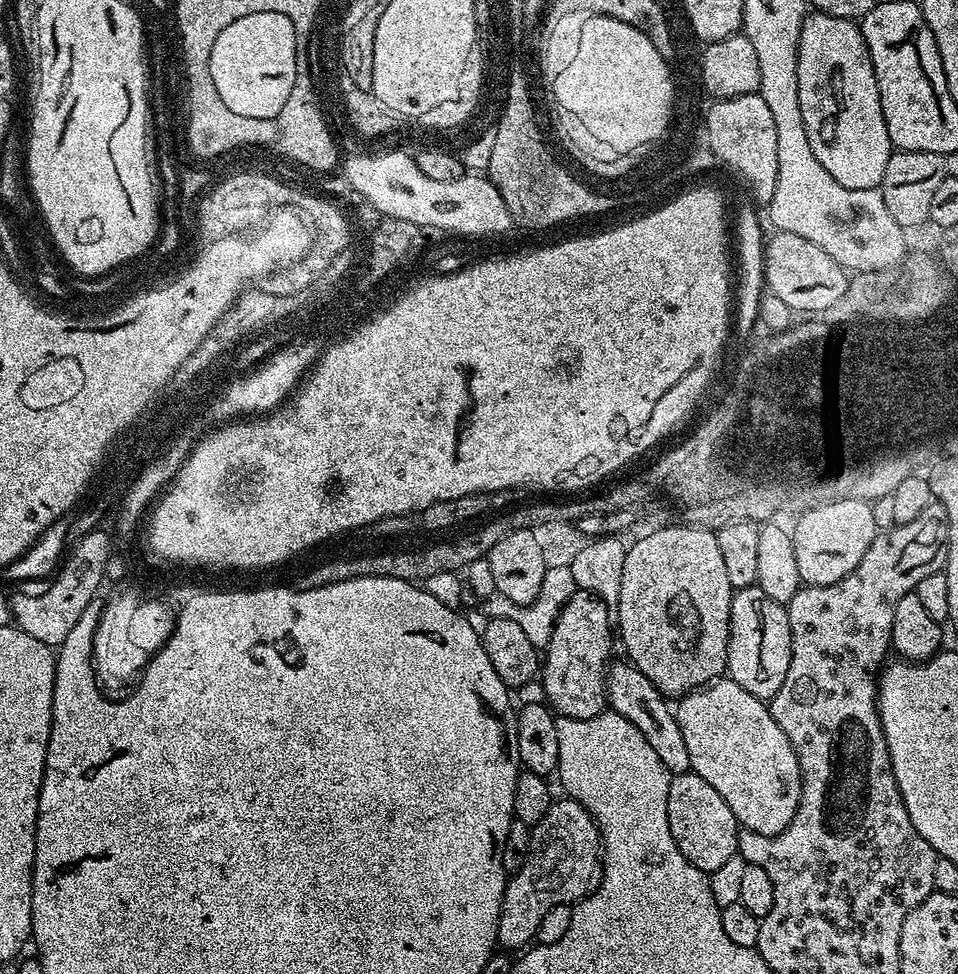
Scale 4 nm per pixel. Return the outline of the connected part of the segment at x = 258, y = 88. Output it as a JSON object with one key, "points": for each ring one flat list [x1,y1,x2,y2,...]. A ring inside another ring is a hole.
{"points":[[275,15,249,16,231,23,220,36,212,56,212,76,216,76,220,96,224,96,236,112,250,116,268,116,280,108,292,84,292,67,292,28,288,20]]}

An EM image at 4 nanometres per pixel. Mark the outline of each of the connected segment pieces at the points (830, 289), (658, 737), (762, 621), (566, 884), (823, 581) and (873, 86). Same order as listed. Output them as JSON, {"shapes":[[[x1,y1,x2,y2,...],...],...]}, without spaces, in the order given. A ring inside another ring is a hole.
{"shapes":[[[776,232,764,246,764,283,767,291,792,308,793,313,804,314,808,310,825,309,846,293,849,273,826,250,798,238,798,234]],[[631,662,623,663,609,663,604,677,604,695,607,707,611,711,622,714,622,718,626,718,626,722,634,722,634,726,638,726,638,730,642,730,646,742,650,742,654,754,658,754,658,758,662,758,669,773,689,771,690,753,686,751,686,741,682,738,682,730,678,726,676,713,670,707,669,701,664,693,656,689,654,682,650,682,650,678,646,678,646,674,642,674,642,670,638,670]],[[755,586,735,589,730,606,727,679,738,682,738,686,754,694,754,698,770,702,774,694,782,690,782,682,786,682,786,670,790,670,791,657,787,607,774,602,774,598,769,598]],[[553,799,550,810,546,810,546,818,542,818,542,822,531,825,528,838,528,856,522,862,520,869,507,877,502,898,502,910,498,914,497,945,501,949,527,949,536,940,536,931,546,914,546,910,559,904,575,905,593,891,594,881,597,879,601,864,600,827,597,826,596,820,577,800]],[[828,498,825,507,813,504,795,517,796,525,790,528,794,559,798,562,798,574,805,585,830,586,846,578,846,574,862,562,862,554,870,550,870,542,874,542,878,531,872,508,867,500]],[[815,10,805,15,796,51,798,110,802,110,802,126,806,126,806,138,810,138,814,158,839,185,850,190,879,189,882,174,886,174,886,162,890,162,894,151,882,114,876,71,870,62,860,64,860,59,863,61,865,56,857,21,830,18,830,14]]]}

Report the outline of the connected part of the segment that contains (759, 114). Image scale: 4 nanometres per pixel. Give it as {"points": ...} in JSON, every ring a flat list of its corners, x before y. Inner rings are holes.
{"points":[[751,92,738,98,715,101,708,110,708,134,709,150,713,157,720,159,726,167,733,168,752,187,752,192,758,199,771,201,778,182,778,133,774,131,774,117,770,115,764,99]]}

